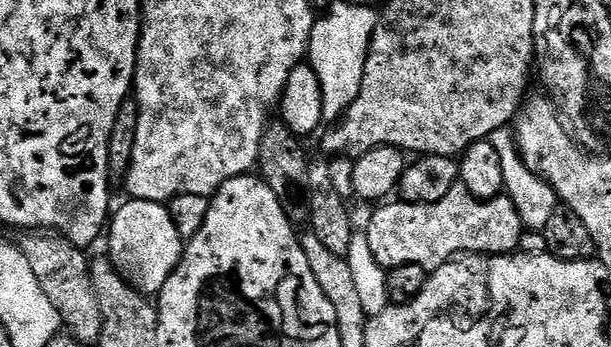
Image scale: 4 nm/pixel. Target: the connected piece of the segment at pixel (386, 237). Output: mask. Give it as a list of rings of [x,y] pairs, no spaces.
[[[461,183],[452,187],[440,203],[431,205],[383,204],[370,217],[370,226],[364,229],[368,247],[383,269],[389,271],[401,265],[418,265],[427,271],[439,269],[445,261],[452,260],[459,253],[480,253],[483,255],[510,255],[519,248],[524,228],[516,207],[506,195],[494,197],[491,201],[481,201],[471,195]]]

